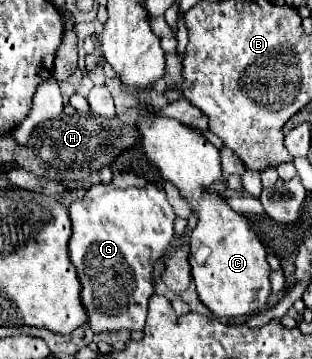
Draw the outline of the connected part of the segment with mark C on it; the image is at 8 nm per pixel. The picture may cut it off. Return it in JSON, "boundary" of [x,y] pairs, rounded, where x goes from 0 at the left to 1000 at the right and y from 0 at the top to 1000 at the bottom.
{"boundary":[[[474,290],[449,301],[442,362],[468,440],[506,468],[519,501],[545,507],[577,535],[635,607],[635,624],[609,652],[609,741],[635,830],[699,886],[840,869],[872,819],[872,752],[853,730],[853,691],[821,657],[808,624],[776,596],[750,591],[718,546],[667,529],[673,513],[718,496],[705,418],[673,401],[635,357],[532,329]]]}

